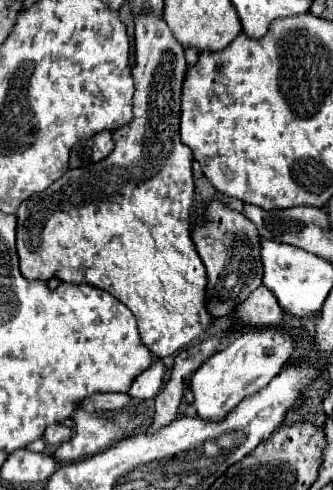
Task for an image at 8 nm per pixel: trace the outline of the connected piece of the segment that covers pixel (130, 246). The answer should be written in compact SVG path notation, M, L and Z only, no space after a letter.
M141 18L135 22L135 66L131 70L133 80L135 80L135 98L133 98L133 120L117 130L113 130L113 142L115 148L113 152L103 158L97 164L91 164L89 168L73 168L67 174L63 174L59 180L55 180L45 192L33 194L25 202L19 204L17 208L17 254L19 254L19 264L21 264L21 274L25 278L39 278L39 280L49 280L51 276L57 276L63 282L87 282L95 284L107 292L111 292L117 300L121 300L137 318L139 334L145 346L165 358L175 354L179 348L187 346L193 338L197 338L201 332L205 332L211 324L211 316L207 310L203 310L203 290L207 284L205 276L205 266L195 250L195 244L191 240L191 206L193 206L193 172L191 172L191 162L193 154L187 150L187 146L181 142L179 134L179 124L181 124L181 92L183 92L183 82L187 74L187 60L185 60L185 50L175 42L169 26L165 22L155 22L155 18Z

